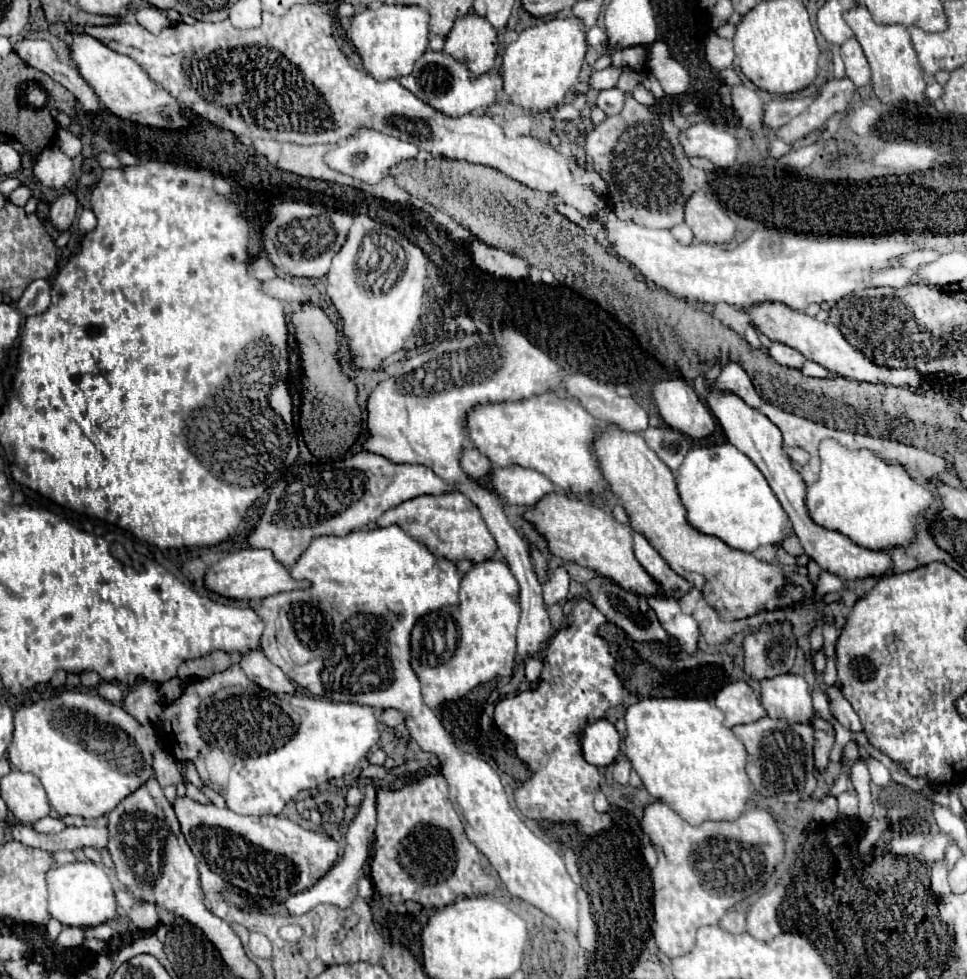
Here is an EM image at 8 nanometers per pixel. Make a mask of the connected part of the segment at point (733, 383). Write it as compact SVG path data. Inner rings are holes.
M728 362L722 368L722 374L716 380L716 388L742 396L742 400L746 400L746 404L750 404L752 408L758 408L762 404L762 398L754 390L752 380L748 378L748 374L736 362Z

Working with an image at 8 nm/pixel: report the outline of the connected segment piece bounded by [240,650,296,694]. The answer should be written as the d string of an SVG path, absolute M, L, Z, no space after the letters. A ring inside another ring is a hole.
M262 650L242 654L240 666L246 672L246 676L264 690L270 690L274 694L296 694L294 682L276 664L272 664Z

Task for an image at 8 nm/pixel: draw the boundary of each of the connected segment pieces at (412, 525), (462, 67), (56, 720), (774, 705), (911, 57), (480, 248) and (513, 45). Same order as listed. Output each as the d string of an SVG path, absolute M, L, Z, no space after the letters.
M450 492L450 494L440 494L440 496L430 496L422 494L416 498L410 498L402 502L400 506L388 510L382 514L376 522L378 526L390 526L398 524L400 528L406 528L410 536L422 540L424 544L430 544L438 556L446 556L448 560L472 560L472 562L484 562L492 558L496 552L496 540L486 528L486 522L480 516L480 510L460 492Z
M426 50L422 58L416 60L412 74L398 78L398 82L406 90L410 90L416 98L426 102L434 110L442 112L444 116L464 116L480 108L486 108L496 102L496 92L502 88L500 74L494 74L494 76L486 74L472 82L466 64L456 62L452 56L444 56L442 52L432 52L432 50Z
M62 692L54 700L42 700L30 706L22 706L14 714L14 738L8 748L8 762L22 770L38 776L42 782L50 806L60 814L100 818L110 814L126 796L154 778L152 756L160 748L160 738L154 728L140 726L122 706L116 706L102 696L86 692Z
M786 674L778 680L762 680L762 706L774 720L810 722L814 718L812 696L802 676Z
M856 6L856 8L846 10L844 20L852 28L856 40L864 48L864 54L870 62L874 94L884 104L892 104L896 100L924 102L926 100L926 96L924 96L926 82L922 78L922 68L918 68L918 58L916 58L916 52L910 44L908 28L902 24L876 24L864 6Z
M466 240L468 244L468 252L472 254L472 260L474 264L492 274L494 278L526 278L528 276L528 264L510 254L510 252L502 252L498 248L492 248L492 246L486 246L484 242L480 240Z
M552 18L538 26L530 26L518 34L518 40L506 44L502 56L504 92L512 104L532 110L550 112L564 100L570 86L578 80L586 54L586 34L578 18Z

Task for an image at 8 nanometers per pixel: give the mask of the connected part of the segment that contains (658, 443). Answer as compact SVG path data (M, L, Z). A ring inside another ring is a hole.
M668 426L648 428L644 432L644 440L656 452L656 456L668 464L668 468L672 472L676 472L680 468L686 452L690 450L688 438L684 434L672 430L672 428L668 428Z

